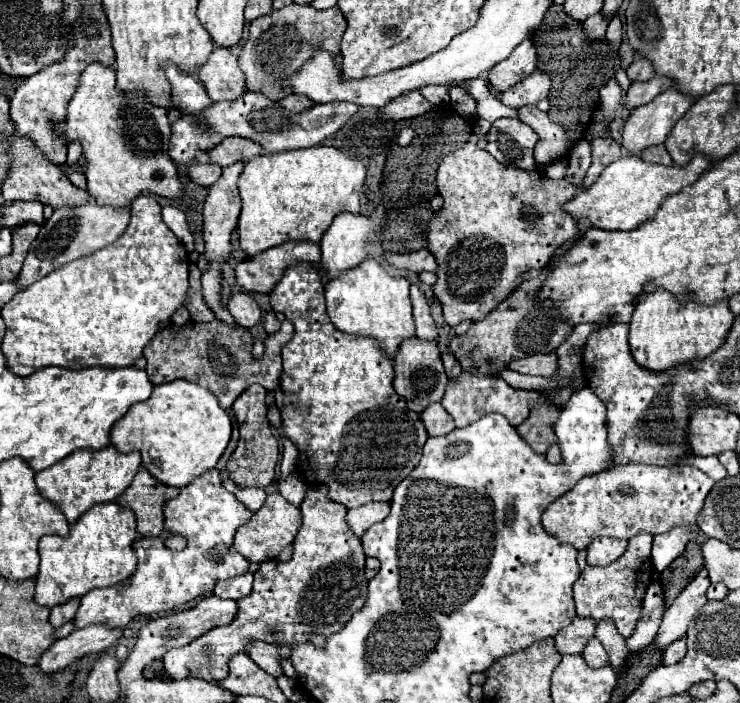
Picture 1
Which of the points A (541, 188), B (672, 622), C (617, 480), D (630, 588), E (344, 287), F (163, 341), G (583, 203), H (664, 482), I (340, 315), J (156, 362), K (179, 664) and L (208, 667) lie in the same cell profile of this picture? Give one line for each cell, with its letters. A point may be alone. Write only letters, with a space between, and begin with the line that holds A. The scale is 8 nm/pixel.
A
B
C H
D
E I
F J
G
K L

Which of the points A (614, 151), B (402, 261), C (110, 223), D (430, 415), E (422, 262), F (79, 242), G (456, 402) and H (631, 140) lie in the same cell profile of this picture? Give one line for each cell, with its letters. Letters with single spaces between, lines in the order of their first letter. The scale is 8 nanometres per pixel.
A
B E
C F
D
G
H

